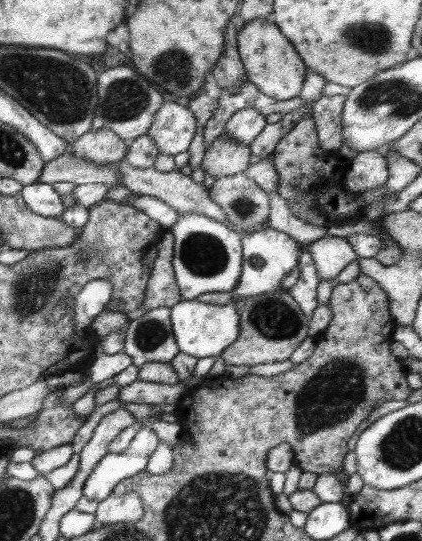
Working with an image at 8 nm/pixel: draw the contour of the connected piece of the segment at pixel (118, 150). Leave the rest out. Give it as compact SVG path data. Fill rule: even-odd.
M111 129L89 130L73 141L70 150L94 164L118 163L125 159L128 142L115 135Z

